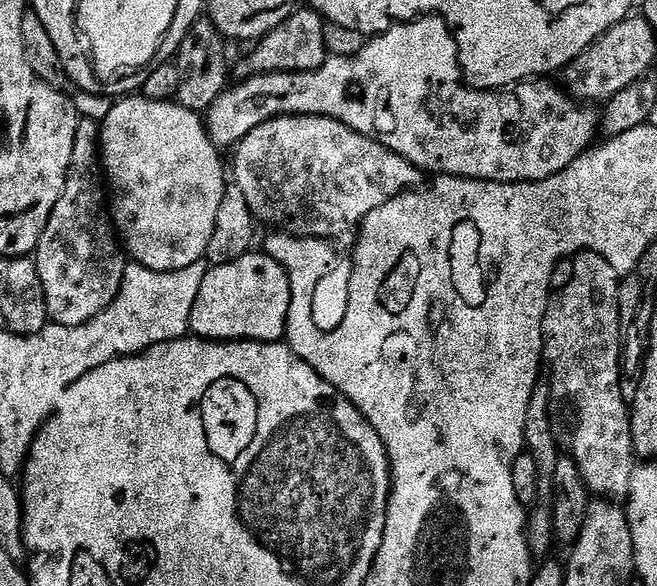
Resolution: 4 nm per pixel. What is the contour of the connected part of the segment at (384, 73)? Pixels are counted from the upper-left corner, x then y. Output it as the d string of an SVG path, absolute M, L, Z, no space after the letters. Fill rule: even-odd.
M428 14L423 18L393 23L379 36L371 37L365 43L364 48L358 50L358 54L354 54L350 58L331 57L321 68L313 72L271 72L241 79L237 88L229 87L208 107L206 123L210 138L216 143L217 148L232 150L242 138L246 138L246 134L250 134L250 130L262 126L262 122L270 122L275 116L325 116L350 126L350 130L354 130L358 134L375 136L379 144L394 150L394 154L406 158L406 162L410 162L415 168L420 169L421 173L432 172L431 174L442 176L462 176L465 180L492 180L495 184L525 184L528 180L545 180L566 170L566 166L570 166L570 162L574 162L582 153L593 147L595 140L592 139L598 136L597 109L585 106L581 101L569 96L559 83L556 85L547 84L548 82L547 79L536 78L531 82L514 84L511 88L502 88L494 92L482 92L478 88L469 88L462 79L458 49L456 49L456 39L452 36L452 29L440 16Z

